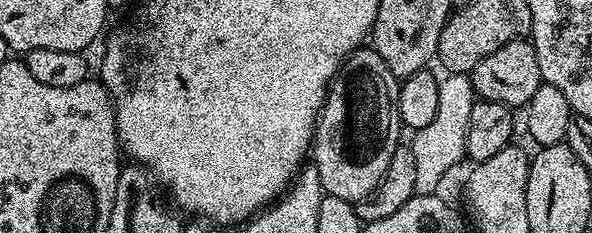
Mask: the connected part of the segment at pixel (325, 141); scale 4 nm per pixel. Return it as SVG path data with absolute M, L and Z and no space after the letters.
M358 48L342 62L336 78L329 84L329 93L325 95L311 147L311 162L319 172L321 189L325 194L339 196L339 200L356 204L377 187L379 180L383 180L383 172L387 172L391 156L395 156L397 147L403 142L403 127L397 107L398 85L399 80L391 68L383 64L383 56L379 56L372 48Z

